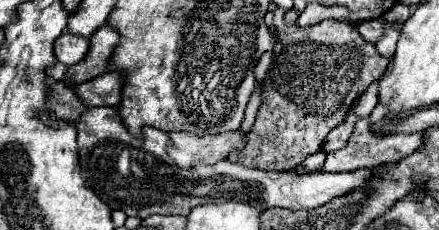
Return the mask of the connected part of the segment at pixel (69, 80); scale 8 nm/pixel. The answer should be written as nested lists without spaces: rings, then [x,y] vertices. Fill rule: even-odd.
[[[102,26],[92,38],[90,38],[90,50],[82,62],[76,66],[70,66],[66,70],[66,86],[88,82],[108,70],[108,58],[112,56],[114,46],[118,44],[118,32],[110,30],[110,26]]]

